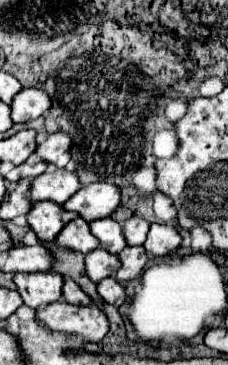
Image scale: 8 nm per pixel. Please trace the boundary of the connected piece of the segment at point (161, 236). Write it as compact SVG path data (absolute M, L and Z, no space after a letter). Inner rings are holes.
M152 223L144 247L146 247L148 253L152 251L154 255L164 257L164 255L168 255L170 251L178 249L180 243L182 243L182 237L180 237L180 233L178 233L176 227L164 225L164 223Z

